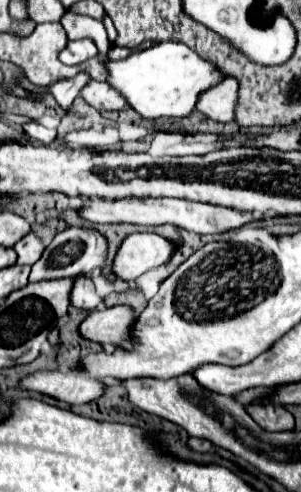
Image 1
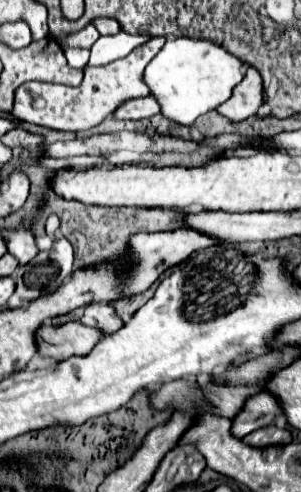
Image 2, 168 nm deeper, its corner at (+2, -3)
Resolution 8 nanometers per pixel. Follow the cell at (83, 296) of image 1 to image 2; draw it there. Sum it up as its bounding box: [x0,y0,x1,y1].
[81,303,123,335]

